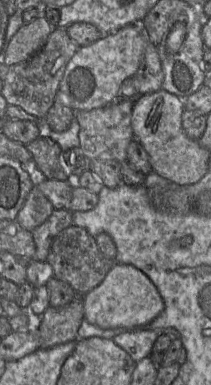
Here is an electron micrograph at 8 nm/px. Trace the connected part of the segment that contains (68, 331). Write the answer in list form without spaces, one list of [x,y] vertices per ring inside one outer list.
[[[83,296],[76,298],[63,307],[49,306],[40,316],[40,348],[47,349],[78,339],[77,332],[84,319]]]

